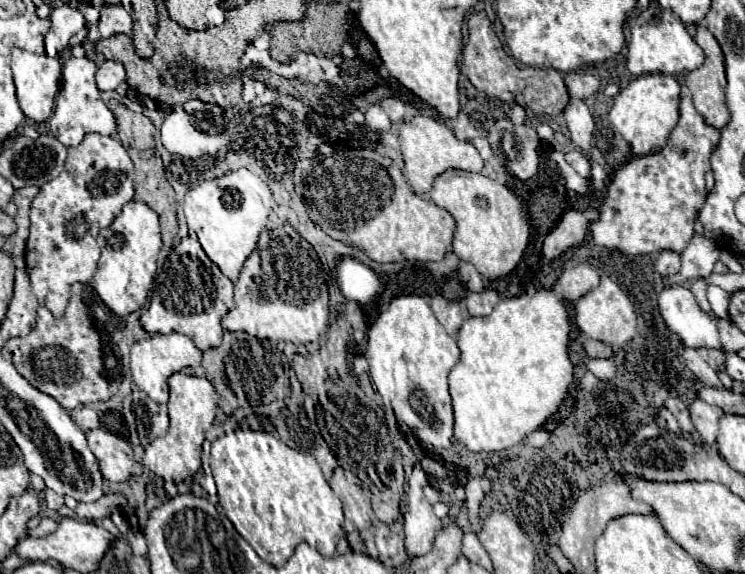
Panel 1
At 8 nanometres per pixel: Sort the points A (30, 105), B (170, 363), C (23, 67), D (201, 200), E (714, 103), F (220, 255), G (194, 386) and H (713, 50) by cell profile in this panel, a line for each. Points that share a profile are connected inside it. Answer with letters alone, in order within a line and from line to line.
A C
B
D F
E H
G

